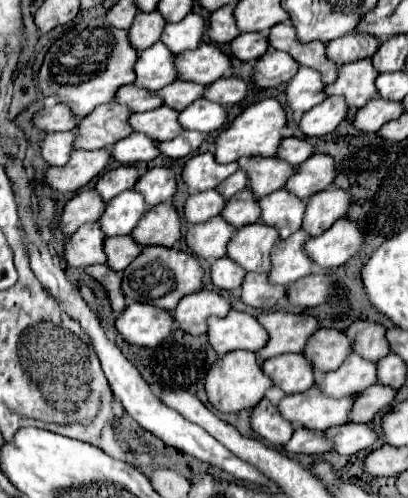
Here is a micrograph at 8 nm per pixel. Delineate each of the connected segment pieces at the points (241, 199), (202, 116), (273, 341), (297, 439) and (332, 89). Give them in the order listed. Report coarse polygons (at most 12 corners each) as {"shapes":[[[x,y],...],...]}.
{"shapes":[[[250,188],[226,202],[222,216],[234,228],[258,222]],[[200,98],[180,112],[186,130],[210,134],[224,128],[228,110]],[[268,312],[258,322],[270,334],[260,362],[302,352],[320,328],[312,314]],[[296,428],[284,446],[290,454],[326,454],[330,440]],[[370,58],[342,64],[326,94],[350,108],[378,98],[380,74]]]}

